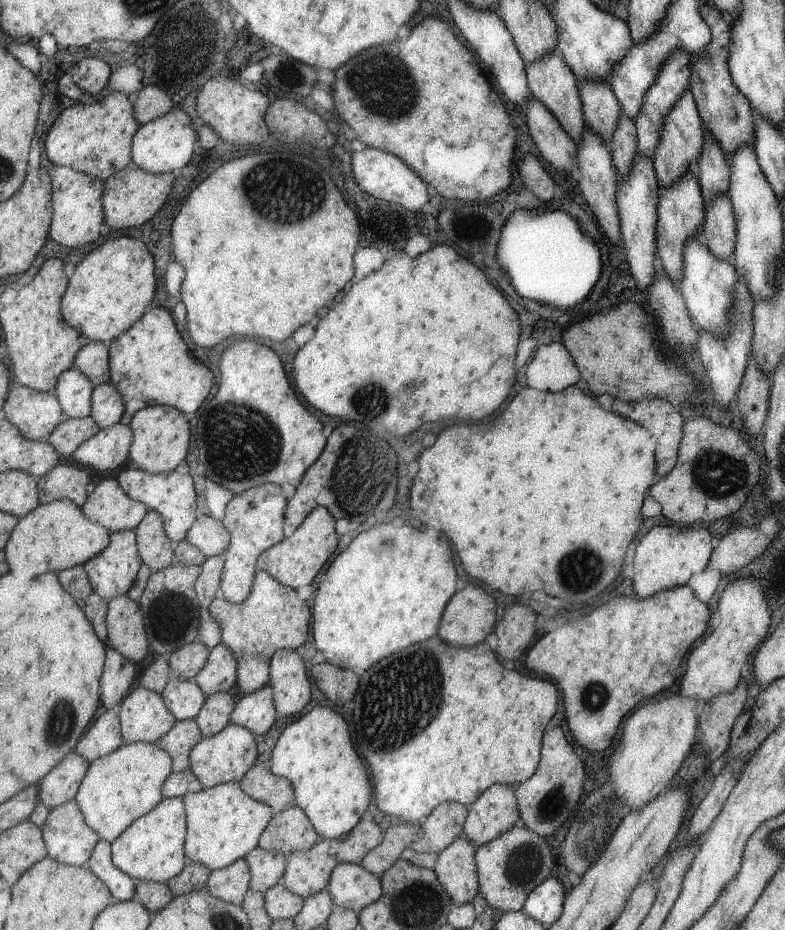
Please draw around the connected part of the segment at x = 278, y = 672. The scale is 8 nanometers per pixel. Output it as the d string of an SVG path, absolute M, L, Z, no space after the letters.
M277 649L268 664L268 685L272 688L277 717L297 714L311 698L309 678L300 655L291 649Z

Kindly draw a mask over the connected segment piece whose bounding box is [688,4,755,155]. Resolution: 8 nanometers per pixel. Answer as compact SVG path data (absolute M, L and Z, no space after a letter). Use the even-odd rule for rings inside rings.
M700 4L699 12L709 27L711 40L701 57L689 57L691 76L688 90L693 95L704 130L712 136L724 155L732 155L739 147L753 148L755 116L747 99L733 86L728 71L729 22L717 9L707 5Z

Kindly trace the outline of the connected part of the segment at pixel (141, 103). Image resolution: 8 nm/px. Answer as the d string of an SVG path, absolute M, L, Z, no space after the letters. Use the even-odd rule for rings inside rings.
M155 86L143 87L132 101L132 113L139 125L163 116L169 109L175 107L172 100L165 96L165 92Z

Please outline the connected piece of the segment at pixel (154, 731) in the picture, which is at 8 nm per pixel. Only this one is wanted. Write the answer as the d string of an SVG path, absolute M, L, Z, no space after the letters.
M137 686L116 711L124 744L157 742L176 721L160 694Z

